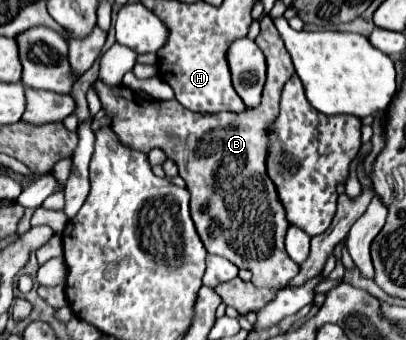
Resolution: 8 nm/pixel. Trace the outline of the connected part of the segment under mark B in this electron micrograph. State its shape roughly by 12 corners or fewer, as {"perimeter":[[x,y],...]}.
{"perimeter":[[272,22],[262,102],[198,114],[96,82],[118,138],[162,148],[210,254],[280,290],[300,272],[268,180],[294,74]]}

